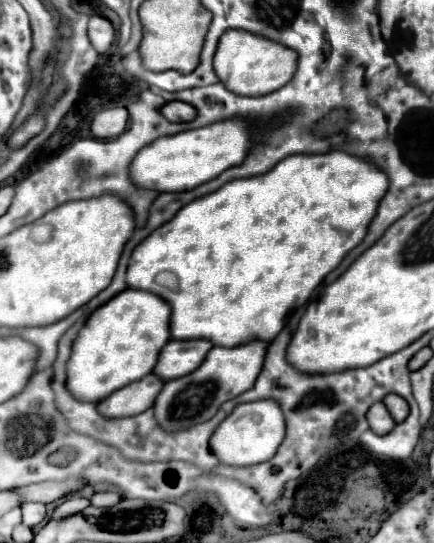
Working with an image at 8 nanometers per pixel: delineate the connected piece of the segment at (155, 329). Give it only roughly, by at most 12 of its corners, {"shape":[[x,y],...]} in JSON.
{"shape":[[126,289],[72,343],[66,387],[100,403],[152,371],[168,303]]}

